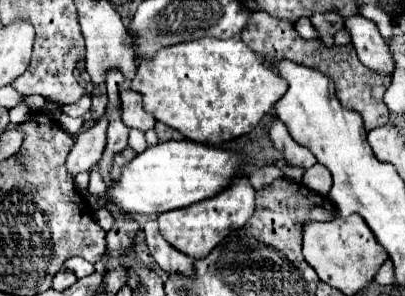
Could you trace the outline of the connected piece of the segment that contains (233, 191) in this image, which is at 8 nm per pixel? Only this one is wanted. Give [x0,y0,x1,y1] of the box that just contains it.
[159,177,255,259]

